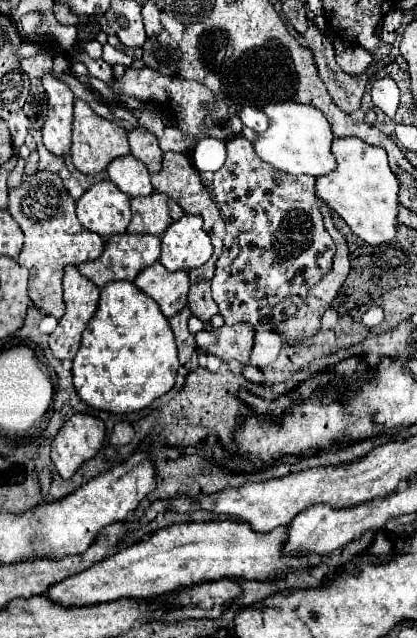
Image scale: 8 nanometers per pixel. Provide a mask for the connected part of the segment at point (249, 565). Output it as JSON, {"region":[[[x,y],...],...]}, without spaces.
{"region":[[[231,519],[205,523],[175,523],[49,587],[47,597],[67,607],[97,605],[121,597],[153,599],[181,587],[189,587],[193,583],[217,581],[223,577],[265,581],[281,575],[287,569],[311,567],[307,555],[283,555],[285,539],[287,527],[277,527],[269,533],[255,533],[251,527],[247,527],[247,523]]]}

